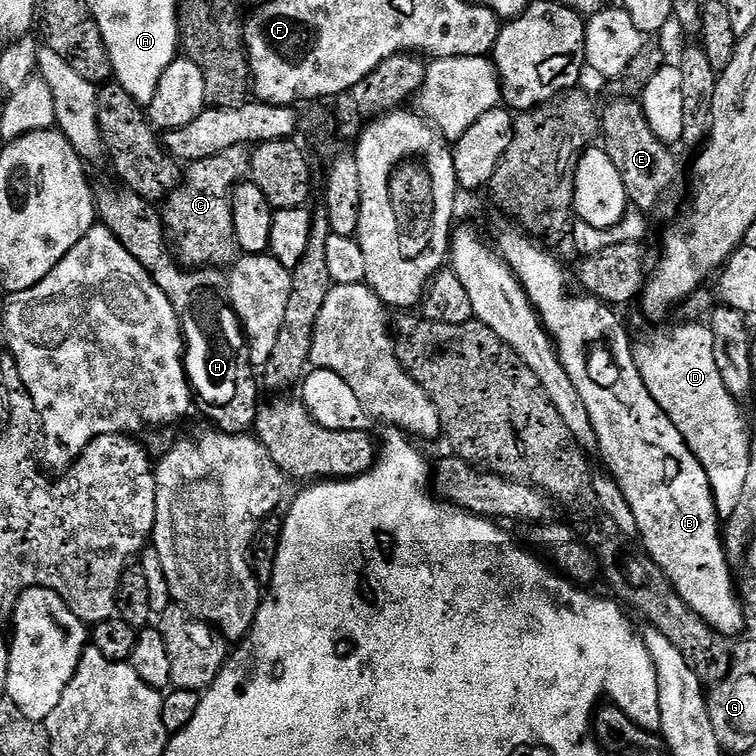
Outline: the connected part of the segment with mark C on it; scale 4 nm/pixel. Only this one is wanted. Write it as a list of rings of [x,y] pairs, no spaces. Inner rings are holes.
[[[234,146],[230,150],[222,150],[222,154],[214,154],[205,160],[188,164],[182,176],[179,188],[168,193],[162,204],[164,231],[174,249],[175,255],[185,268],[219,268],[227,269],[236,263],[238,249],[234,234],[234,214],[232,213],[232,192],[250,172],[250,152],[245,146]]]

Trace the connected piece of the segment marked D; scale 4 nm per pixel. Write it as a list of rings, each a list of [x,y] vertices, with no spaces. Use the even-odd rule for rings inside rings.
[[[684,322],[681,328],[673,332],[664,332],[653,340],[635,341],[632,353],[636,359],[638,370],[646,382],[646,390],[662,406],[666,418],[678,426],[678,434],[690,446],[690,450],[706,470],[706,478],[710,478],[710,490],[714,494],[716,512],[721,521],[728,520],[730,514],[738,506],[738,498],[746,482],[746,473],[750,467],[750,438],[753,433],[748,429],[744,416],[740,413],[741,405],[726,390],[722,382],[722,374],[718,374],[718,365],[714,362],[714,334],[711,327],[704,322]]]

